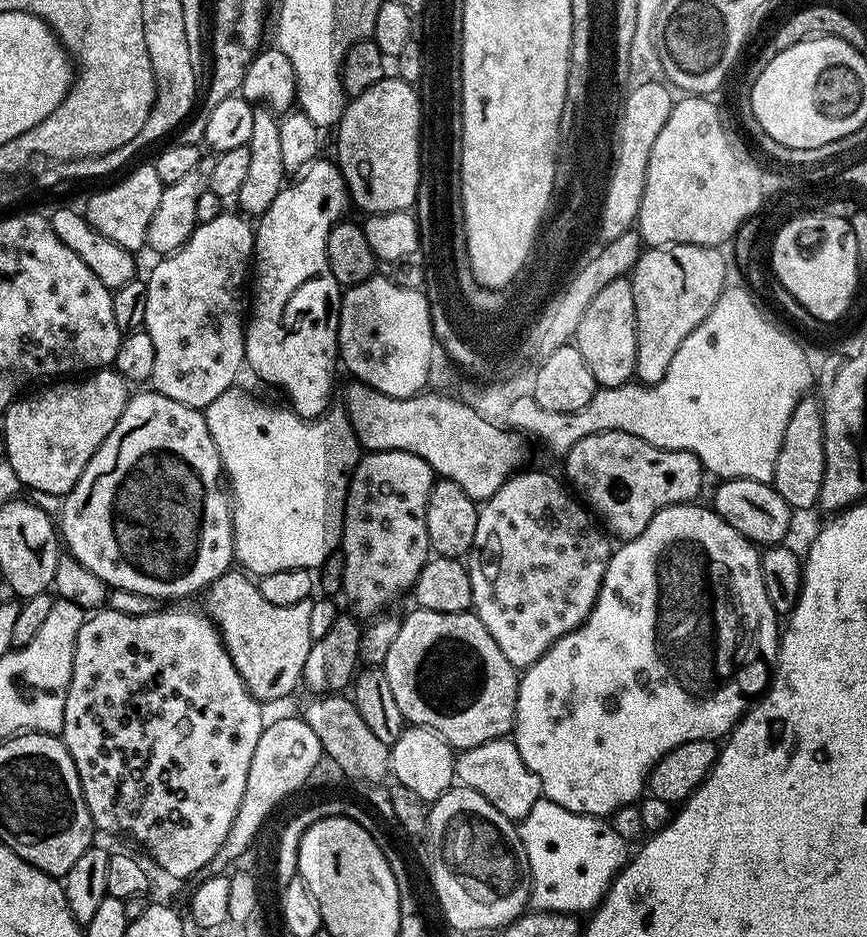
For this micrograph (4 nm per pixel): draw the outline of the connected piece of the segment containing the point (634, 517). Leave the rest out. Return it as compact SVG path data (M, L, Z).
M625 432L590 434L566 453L562 463L564 463L564 472L568 475L567 483L577 493L585 492L588 495L587 503L591 511L599 517L603 527L613 537L620 536L621 541L638 538L638 534L642 534L642 530L650 526L650 520L654 518L654 514L658 514L658 510L668 508L672 504L695 501L699 497L696 495L704 488L704 476L706 477L704 464L694 453L659 448L642 438L634 438L634 434Z

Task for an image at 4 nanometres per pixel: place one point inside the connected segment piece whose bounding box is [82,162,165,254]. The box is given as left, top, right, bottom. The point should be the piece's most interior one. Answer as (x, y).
(122, 212)

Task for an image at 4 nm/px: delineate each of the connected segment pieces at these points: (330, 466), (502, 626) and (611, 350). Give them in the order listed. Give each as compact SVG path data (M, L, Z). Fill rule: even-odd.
M233 386L222 394L218 394L218 398L214 398L214 402L210 402L210 406L203 409L204 421L210 430L210 438L214 438L214 446L220 455L223 475L230 485L234 560L245 573L256 578L266 574L278 574L278 570L319 569L320 565L326 562L326 558L330 558L330 554L340 548L340 536L344 532L344 503L348 493L348 483L352 477L352 471L355 470L356 463L360 461L362 455L360 439L357 438L356 431L348 420L348 413L343 407L333 407L323 416L317 416L314 420L304 420L287 407L284 408L271 408L270 405L263 404L262 401L255 400L252 396L247 396L240 386Z
M520 470L509 475L507 482L489 500L483 501L479 505L478 530L474 530L472 550L466 557L466 567L470 574L470 590L472 591L472 608L482 622L482 626L486 626L486 630L490 630L494 642L498 642L498 650L502 650L502 654L506 654L506 662L510 662L517 670L526 669L534 662L538 662L538 658L542 658L542 654L546 654L546 650L550 650L550 646L554 646L556 640L561 640L566 634L575 632L577 628L586 623L604 585L608 563L614 551L614 544L611 544L613 541L610 539L609 533L597 523L593 513L583 503L580 505L575 500L577 497L563 483L560 485L548 472L524 471Z
M628 276L614 278L590 302L582 322L574 337L574 347L586 358L590 374L594 374L601 388L613 388L629 383L636 375L636 355L638 338L636 337L636 311L634 310L634 290Z

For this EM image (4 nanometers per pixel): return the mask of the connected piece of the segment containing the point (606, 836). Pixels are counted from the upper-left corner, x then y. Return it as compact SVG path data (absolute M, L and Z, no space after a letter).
M543 798L534 802L530 814L519 821L518 827L532 871L530 904L533 909L542 912L591 913L603 901L608 887L616 879L616 873L624 867L630 856L629 845L612 829L607 819L598 816L583 816L565 808L557 808L552 801Z

